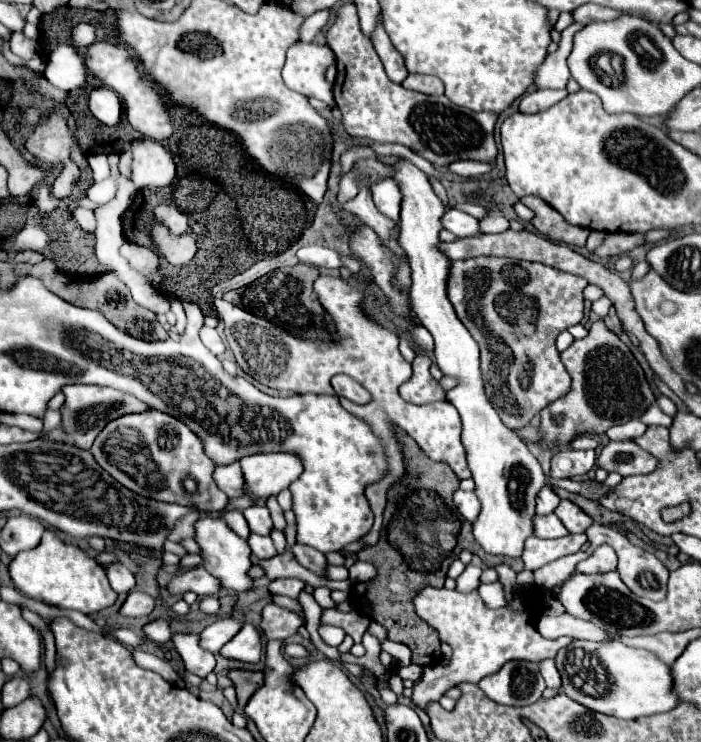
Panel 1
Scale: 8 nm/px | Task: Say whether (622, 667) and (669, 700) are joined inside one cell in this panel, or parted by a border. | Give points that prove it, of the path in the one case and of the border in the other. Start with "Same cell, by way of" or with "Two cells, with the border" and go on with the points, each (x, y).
Same cell, by way of (647, 681)

